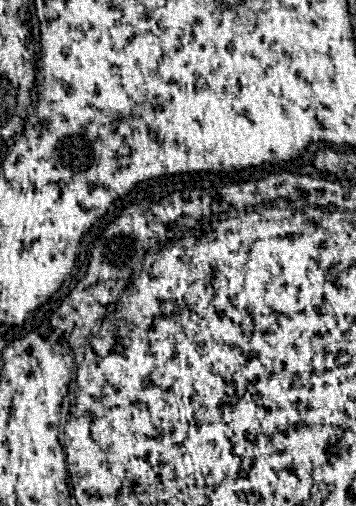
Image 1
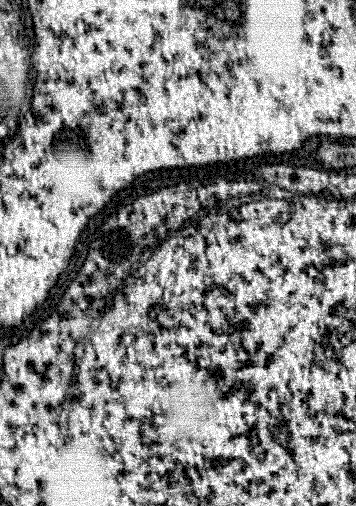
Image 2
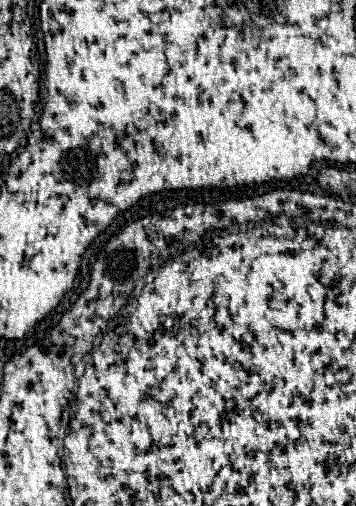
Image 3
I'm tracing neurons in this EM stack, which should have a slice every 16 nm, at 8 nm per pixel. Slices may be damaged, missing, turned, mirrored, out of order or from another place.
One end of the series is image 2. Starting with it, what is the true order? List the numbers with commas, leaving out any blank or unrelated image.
2, 3, 1

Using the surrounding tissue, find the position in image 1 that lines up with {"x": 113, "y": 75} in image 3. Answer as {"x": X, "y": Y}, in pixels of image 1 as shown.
{"x": 109, "y": 61}

